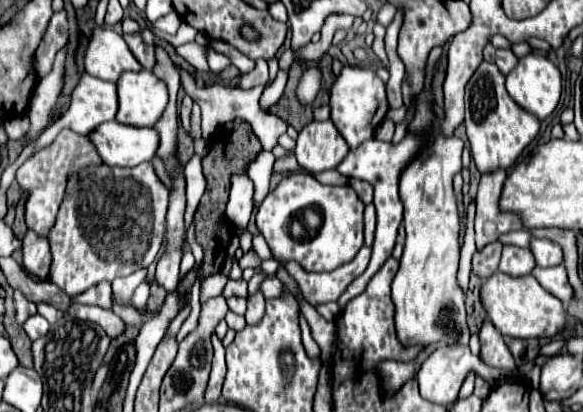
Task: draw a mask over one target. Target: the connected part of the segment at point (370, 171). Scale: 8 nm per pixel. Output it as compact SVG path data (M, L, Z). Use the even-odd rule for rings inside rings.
M405 135L405 139L395 147L393 143L383 143L383 141L367 141L363 143L363 147L359 147L359 151L349 151L349 155L341 161L341 165L337 167L337 171L345 177L355 177L355 179L363 179L367 183L373 185L375 189L375 207L377 207L377 231L375 231L375 243L373 243L373 255L371 255L371 263L367 267L367 271L363 275L359 275L359 279L355 279L347 291L339 297L339 305L341 309L347 305L349 299L357 297L359 293L365 291L367 283L371 281L371 277L381 269L381 263L391 257L391 251L395 247L395 239L397 239L397 229L403 221L403 205L399 201L399 195L397 195L397 185L399 185L399 175L401 175L401 169L415 157L415 153L421 149L421 143L423 141L429 141L429 137L419 137L419 135Z

